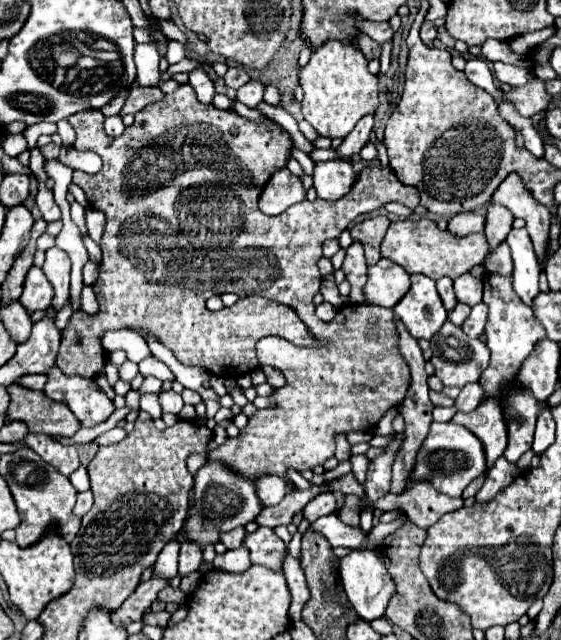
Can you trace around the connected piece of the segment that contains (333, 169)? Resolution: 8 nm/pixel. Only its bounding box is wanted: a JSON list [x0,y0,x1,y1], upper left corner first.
[313,160,355,200]

